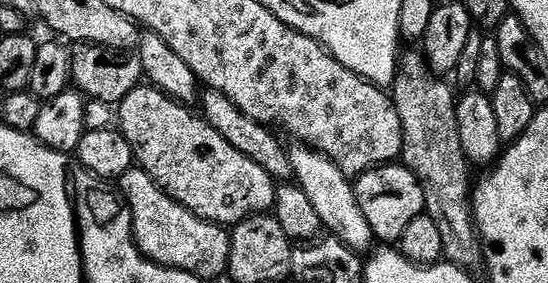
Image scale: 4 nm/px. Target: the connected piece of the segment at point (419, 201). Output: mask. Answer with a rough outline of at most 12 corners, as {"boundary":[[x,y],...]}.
{"boundary":[[405,163],[356,178],[374,234],[400,242],[427,209],[423,183]]}

